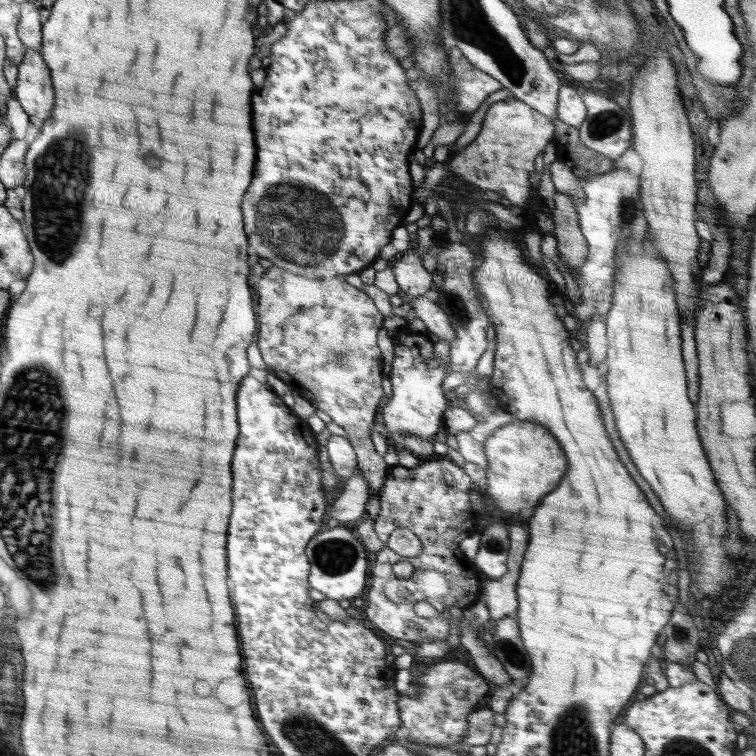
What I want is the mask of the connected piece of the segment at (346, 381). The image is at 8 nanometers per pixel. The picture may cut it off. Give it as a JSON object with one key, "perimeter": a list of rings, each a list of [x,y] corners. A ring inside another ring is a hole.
{"perimeter":[[[272,265],[256,284],[258,292],[258,348],[269,370],[286,372],[300,386],[312,392],[311,403],[344,428],[346,438],[357,454],[357,471],[368,481],[370,494],[379,494],[384,486],[388,464],[375,452],[371,438],[374,416],[378,404],[384,396],[382,390],[383,360],[376,344],[378,330],[382,327],[384,316],[376,309],[372,298],[363,290],[350,286],[338,278],[314,279],[293,269],[286,270]]]}

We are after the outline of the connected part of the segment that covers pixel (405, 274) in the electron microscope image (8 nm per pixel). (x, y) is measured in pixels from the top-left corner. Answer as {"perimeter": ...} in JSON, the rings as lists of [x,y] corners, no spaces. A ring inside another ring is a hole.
{"perimeter":[[[406,253],[393,266],[392,272],[400,287],[401,295],[408,303],[418,296],[431,295],[433,276],[424,268],[420,257]]]}

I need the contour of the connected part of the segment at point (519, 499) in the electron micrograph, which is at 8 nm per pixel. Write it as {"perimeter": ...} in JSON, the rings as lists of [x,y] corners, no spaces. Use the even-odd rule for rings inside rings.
{"perimeter":[[[514,419],[495,429],[482,444],[488,468],[479,493],[489,496],[497,507],[510,514],[518,514],[522,508],[539,506],[540,498],[552,492],[568,470],[567,456],[556,437],[534,421]]]}

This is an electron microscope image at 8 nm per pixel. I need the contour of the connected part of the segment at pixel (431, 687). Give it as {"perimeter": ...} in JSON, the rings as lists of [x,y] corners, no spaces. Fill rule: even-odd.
{"perimeter":[[[453,656],[435,660],[435,663],[427,669],[428,672],[422,678],[418,678],[418,684],[410,688],[412,696],[399,694],[399,718],[402,720],[399,727],[408,730],[407,740],[411,742],[424,746],[451,748],[464,739],[468,731],[466,720],[475,711],[474,706],[491,693],[482,676],[478,676],[474,669]]]}

